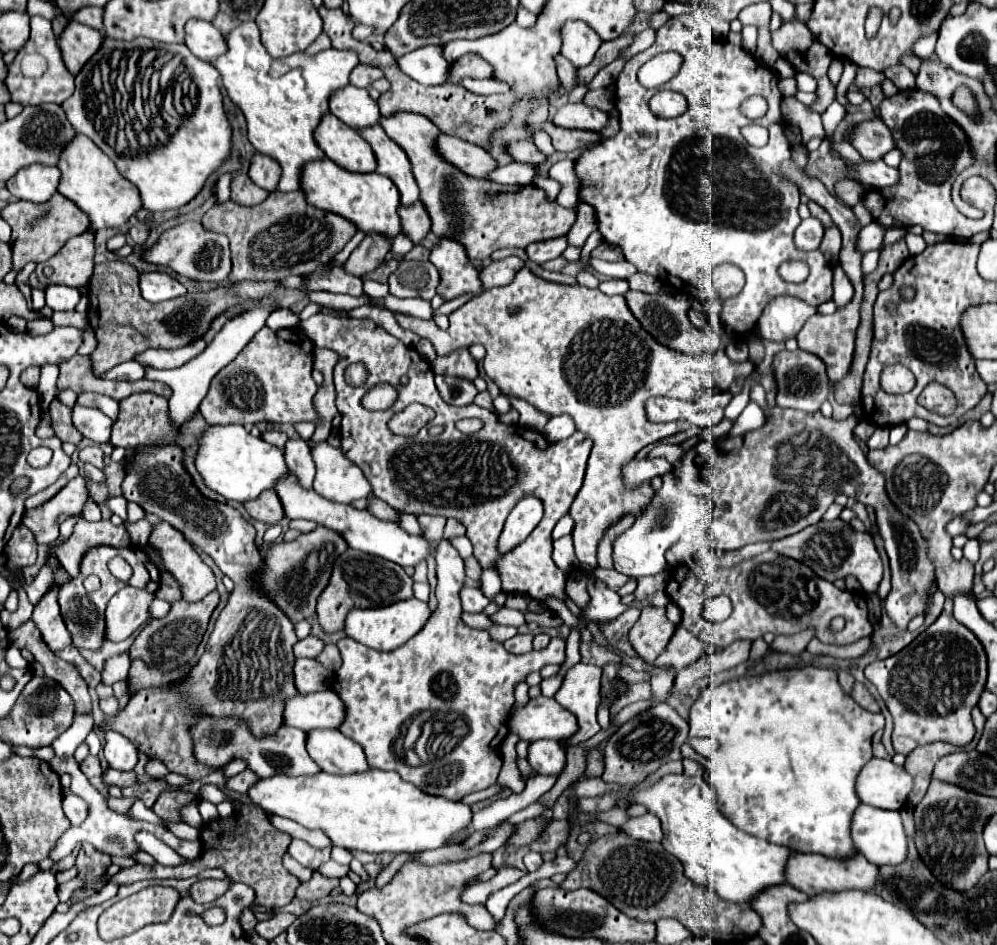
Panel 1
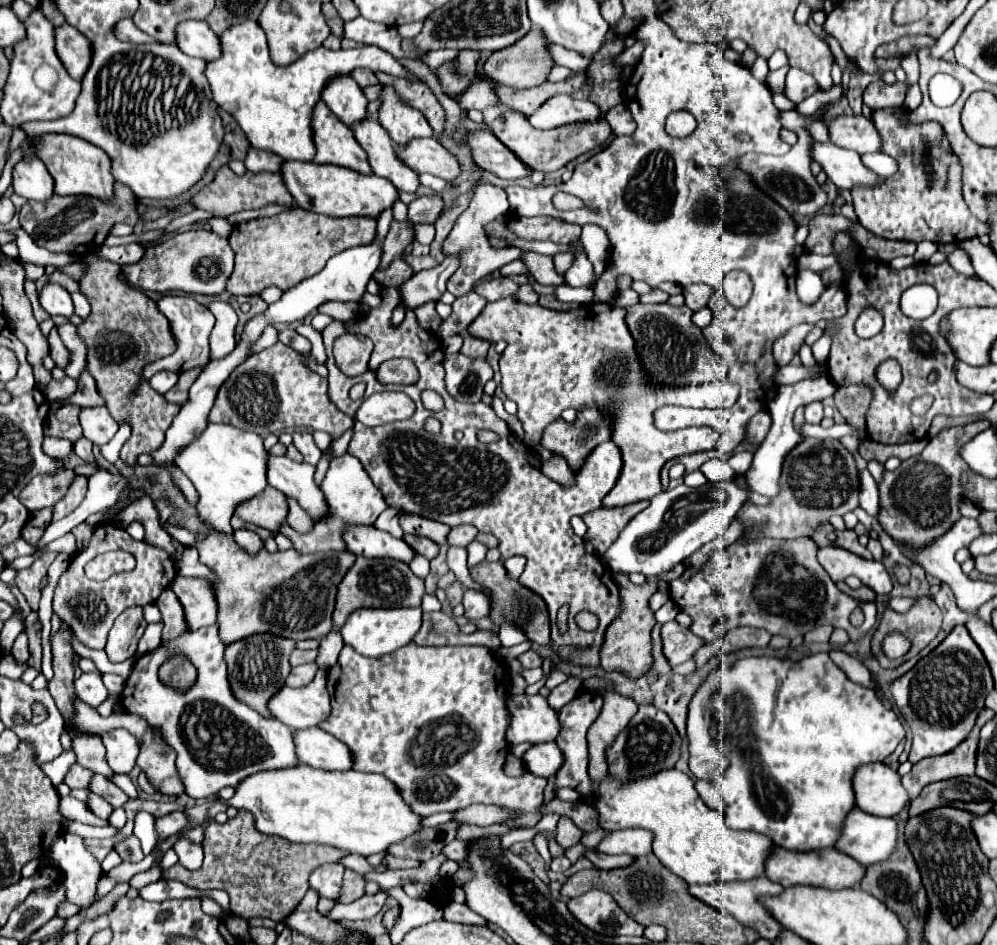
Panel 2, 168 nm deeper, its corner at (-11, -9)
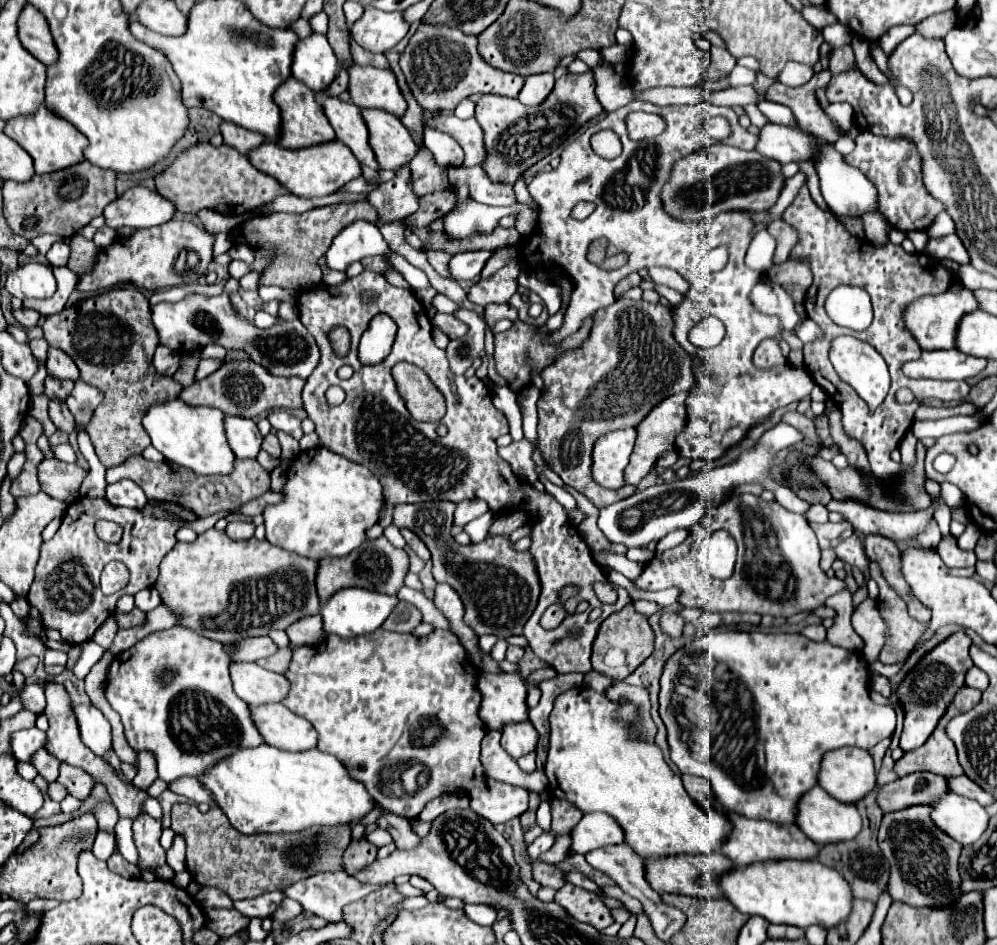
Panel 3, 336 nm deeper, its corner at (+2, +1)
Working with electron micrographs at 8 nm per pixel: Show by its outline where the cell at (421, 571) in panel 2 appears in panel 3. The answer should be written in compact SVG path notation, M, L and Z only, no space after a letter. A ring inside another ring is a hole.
M388 525L388 527L384 529L384 537L386 537L394 547L400 547L400 549L404 549L404 547L406 547L404 537L400 535L400 529L396 529L394 525Z

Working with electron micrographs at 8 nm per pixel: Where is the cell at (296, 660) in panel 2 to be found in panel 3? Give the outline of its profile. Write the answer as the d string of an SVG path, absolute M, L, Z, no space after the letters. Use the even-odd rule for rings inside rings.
M252 637L252 639L240 639L234 641L232 659L234 661L258 661L262 657L270 657L278 651L274 641L270 637Z

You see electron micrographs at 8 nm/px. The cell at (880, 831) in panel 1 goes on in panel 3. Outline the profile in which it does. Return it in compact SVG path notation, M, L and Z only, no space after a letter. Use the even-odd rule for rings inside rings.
M812 787L812 791L806 791L800 797L800 807L798 807L798 827L812 839L816 845L828 845L828 843L838 843L838 841L848 841L854 839L860 829L862 829L862 819L860 813L854 805L846 805L830 797L824 789Z

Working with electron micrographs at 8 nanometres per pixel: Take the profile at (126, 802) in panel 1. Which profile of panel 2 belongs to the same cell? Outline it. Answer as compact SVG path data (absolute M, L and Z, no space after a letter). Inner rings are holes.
M89 795L89 801L87 801L87 805L89 805L89 809L97 815L97 817L103 817L103 819L107 819L109 815L111 815L111 811L113 811L113 807L103 799L103 797L99 797L99 795Z

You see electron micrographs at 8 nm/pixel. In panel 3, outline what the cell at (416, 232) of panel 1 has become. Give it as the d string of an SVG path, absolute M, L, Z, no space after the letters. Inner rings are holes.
M420 147L416 157L410 161L412 167L412 187L414 193L418 197L430 193L430 191L442 191L446 187L450 187L448 175L446 175L446 167L440 167L432 155L432 151L428 151L428 147Z

